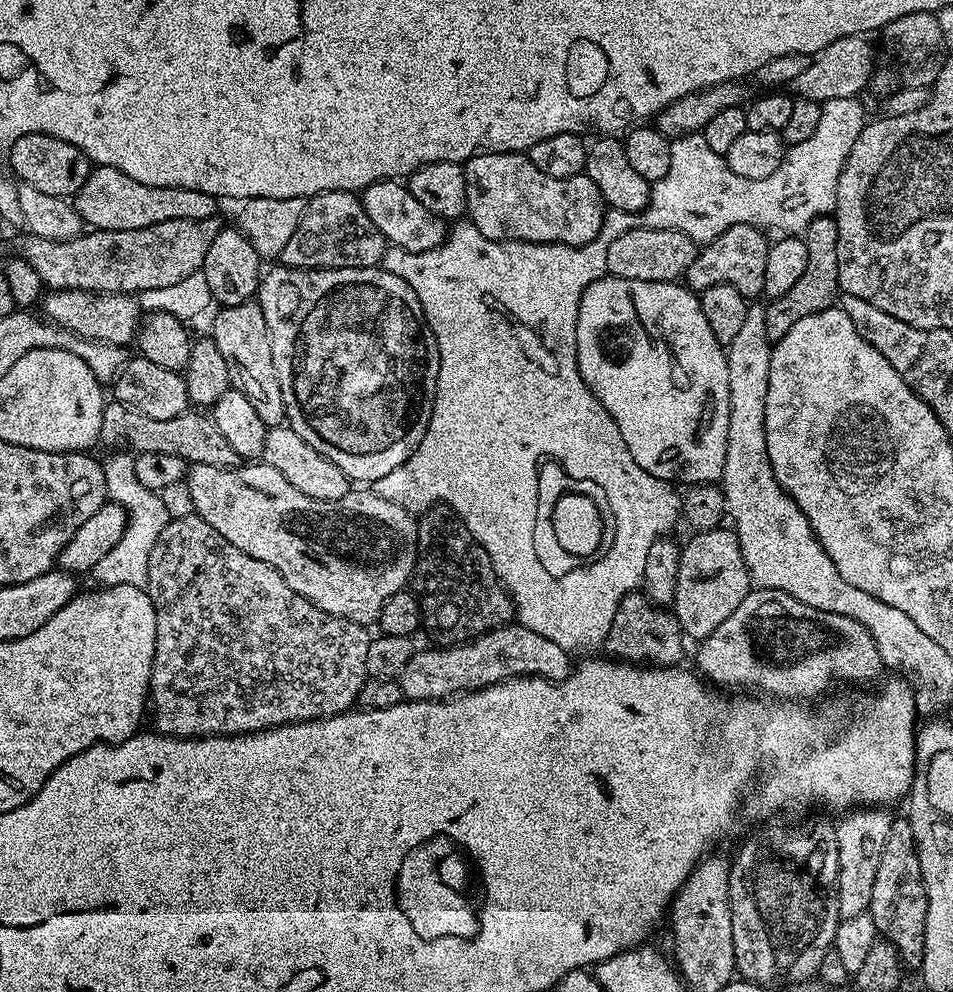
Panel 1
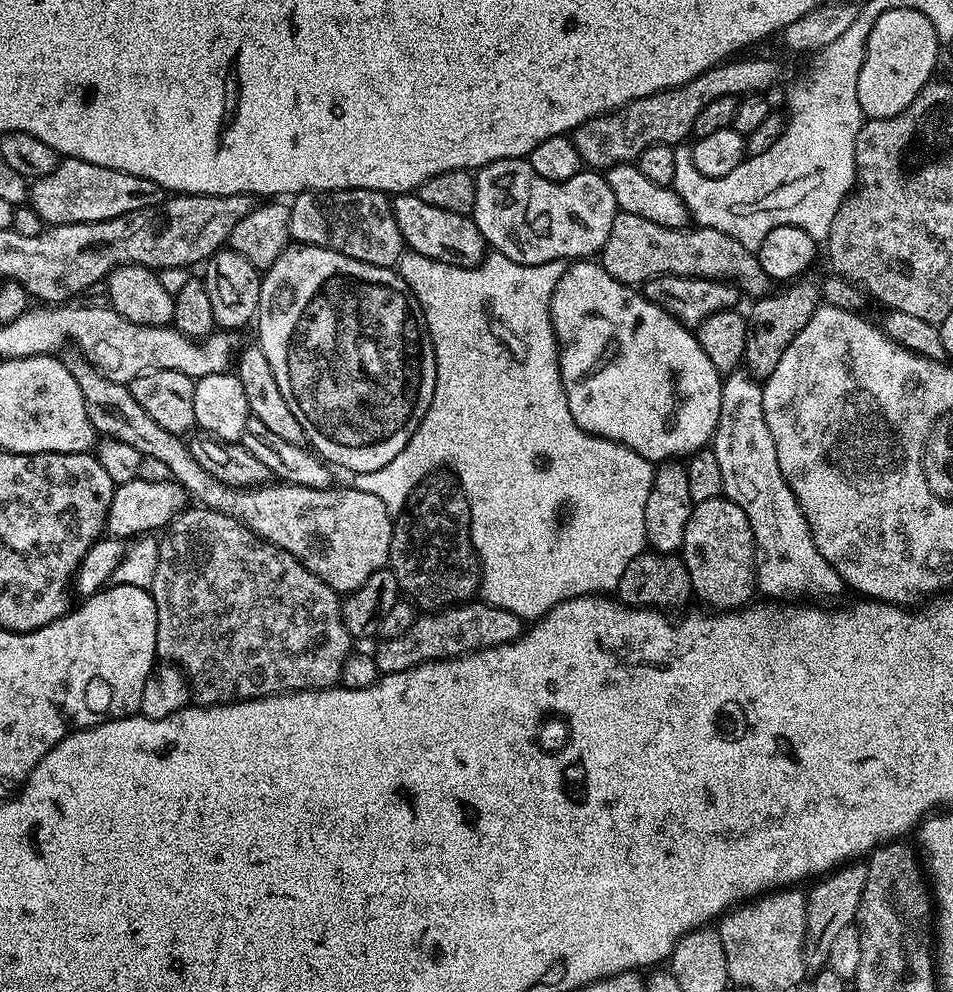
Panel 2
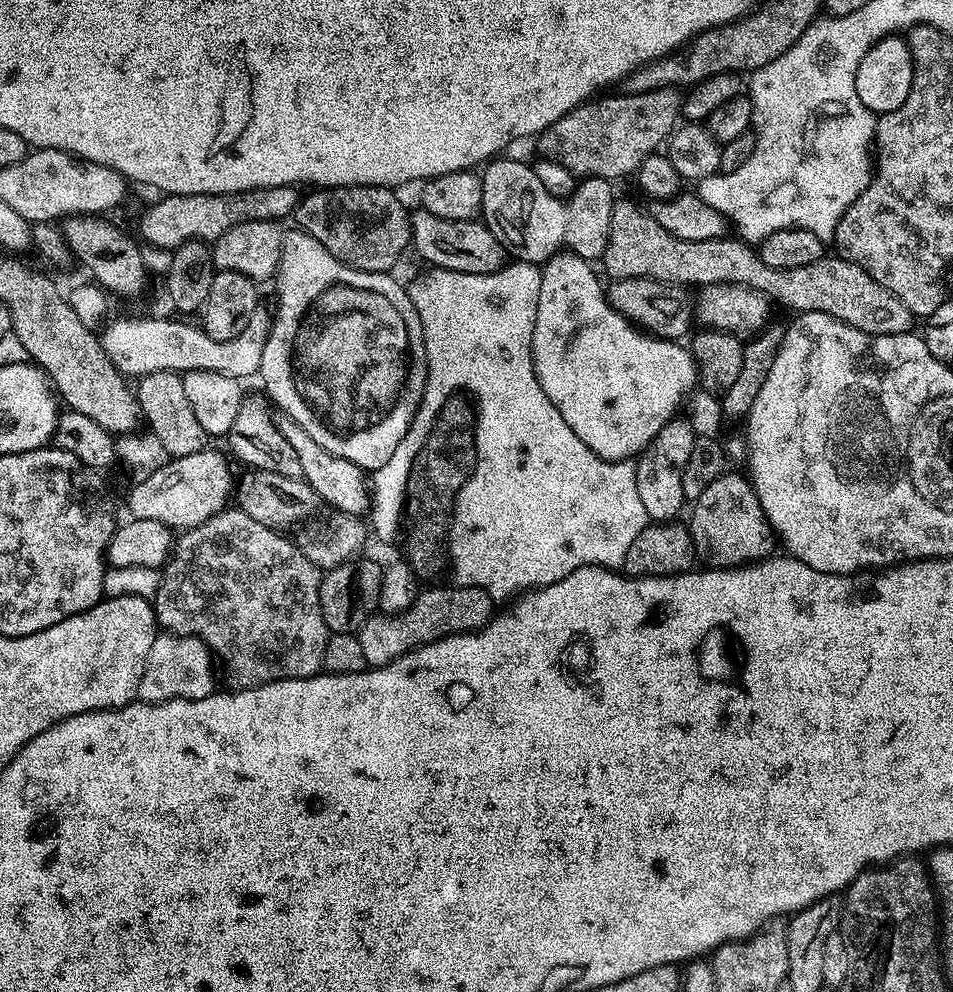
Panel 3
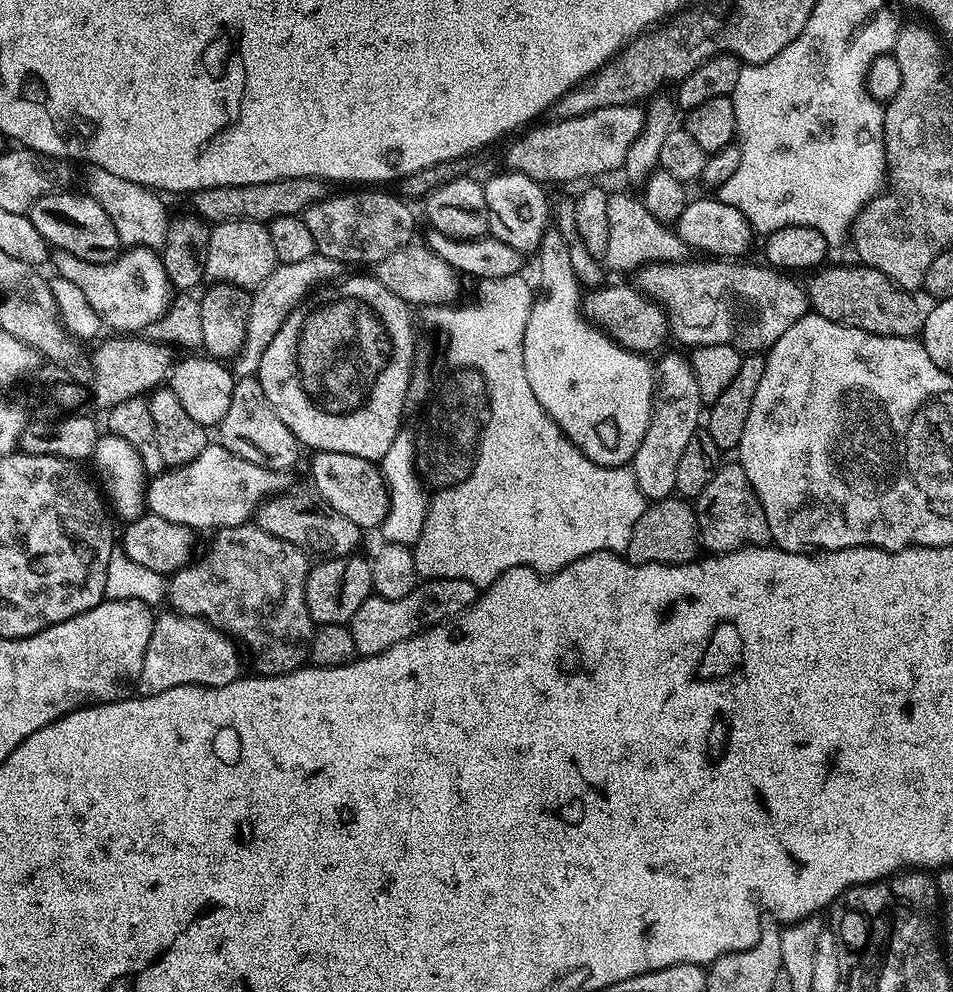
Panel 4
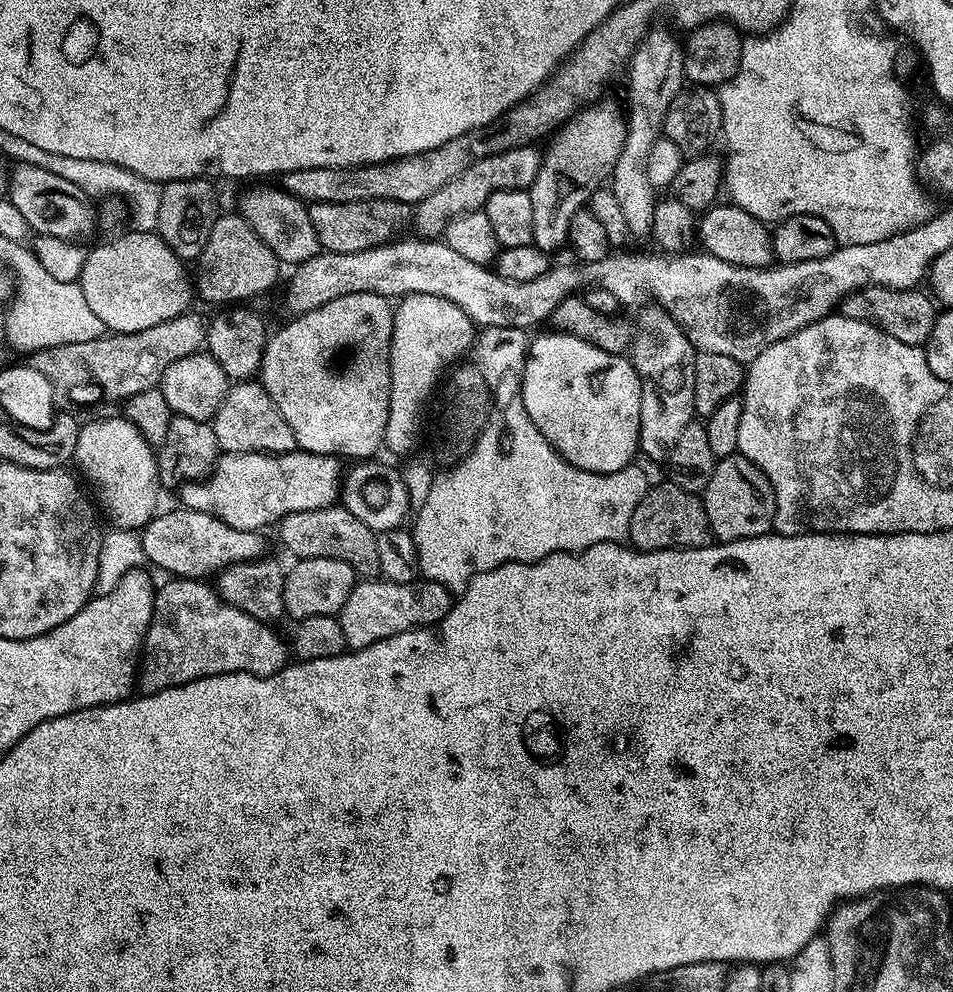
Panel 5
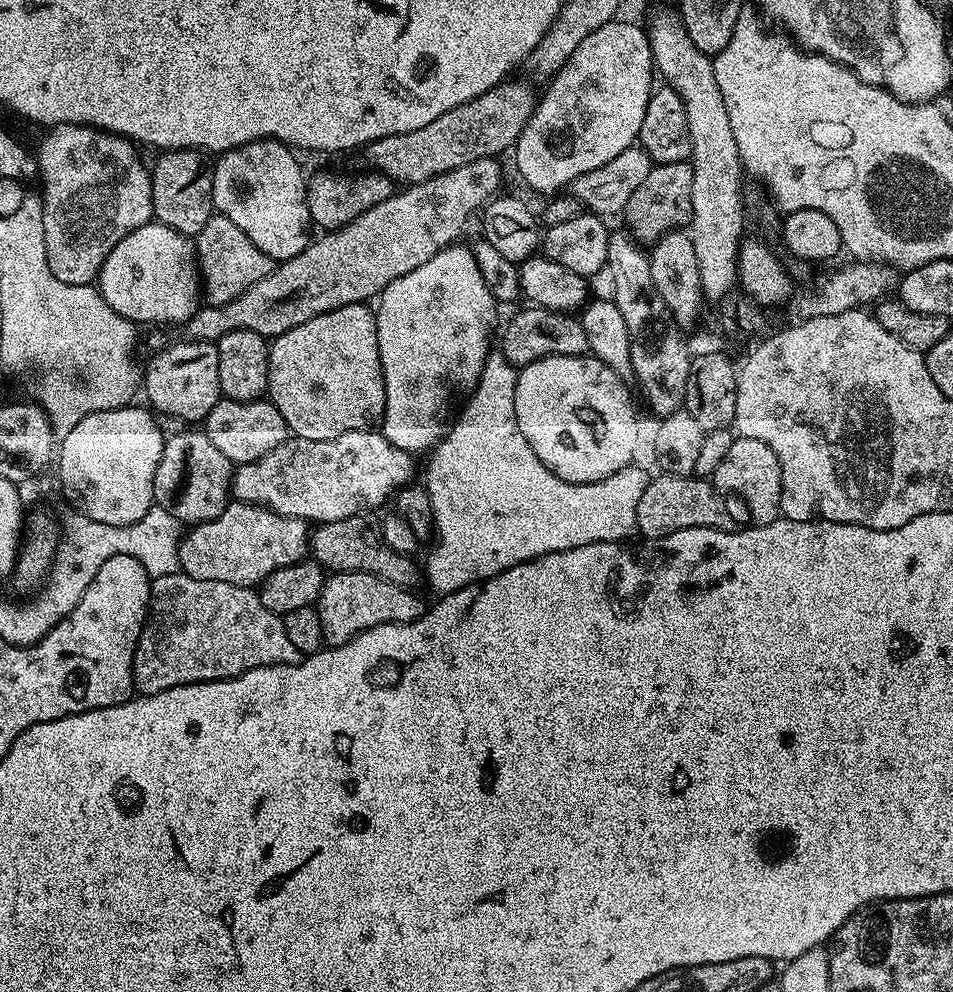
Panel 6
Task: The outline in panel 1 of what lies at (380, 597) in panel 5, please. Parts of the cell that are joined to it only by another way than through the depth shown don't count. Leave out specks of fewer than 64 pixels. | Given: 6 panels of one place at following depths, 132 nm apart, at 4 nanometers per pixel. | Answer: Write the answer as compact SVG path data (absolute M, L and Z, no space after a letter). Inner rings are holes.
M519 622L491 628L467 644L431 647L416 651L398 677L401 693L408 700L448 698L456 693L485 688L500 680L511 680L514 676L541 676L543 680L559 682L566 679L570 671L569 653L558 646L558 642L534 634L534 630Z

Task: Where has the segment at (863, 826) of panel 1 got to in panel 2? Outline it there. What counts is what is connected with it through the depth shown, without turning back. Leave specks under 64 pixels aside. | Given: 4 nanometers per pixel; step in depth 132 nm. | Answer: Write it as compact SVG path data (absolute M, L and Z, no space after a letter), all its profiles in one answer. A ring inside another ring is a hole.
M849 862L817 879L808 898L808 934L804 944L804 957L807 967L819 970L828 963L830 945L839 932L846 930L859 917L862 890L866 890L867 863Z

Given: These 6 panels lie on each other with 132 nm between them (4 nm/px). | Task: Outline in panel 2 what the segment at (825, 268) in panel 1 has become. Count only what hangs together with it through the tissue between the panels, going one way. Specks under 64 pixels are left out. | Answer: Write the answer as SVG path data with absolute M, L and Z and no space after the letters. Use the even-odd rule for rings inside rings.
M797 278L784 288L781 292L773 291L765 294L755 301L752 309L747 309L746 319L748 321L748 333L746 334L746 350L744 351L743 363L755 376L763 382L774 374L778 362L782 362L782 354L786 354L786 346L798 338L798 334L814 318L814 314L822 306L820 300L820 288L809 278Z

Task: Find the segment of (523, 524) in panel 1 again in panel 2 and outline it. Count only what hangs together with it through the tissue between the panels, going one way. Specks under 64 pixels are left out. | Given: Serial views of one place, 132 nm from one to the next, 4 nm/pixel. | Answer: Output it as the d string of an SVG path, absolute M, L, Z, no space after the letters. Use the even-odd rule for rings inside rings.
M405 250L400 256L398 271L406 286L418 298L422 306L424 321L428 332L432 336L432 345L436 355L436 381L434 382L434 398L410 442L384 468L379 468L375 474L364 474L359 477L358 487L364 492L375 492L378 498L384 500L390 510L399 510L410 498L410 494L421 482L429 476L447 470L458 481L460 488L468 499L468 513L470 514L470 530L472 531L472 544L476 547L476 557L480 559L482 579L480 592L487 603L496 608L510 610L510 614L519 616L521 621L535 622L541 616L546 615L554 606L558 606L564 600L572 600L576 596L591 596L593 594L608 594L619 586L619 579L623 571L632 559L646 548L644 536L644 518L646 502L650 496L654 475L654 468L649 461L641 460L639 456L632 455L628 448L620 445L604 442L599 446L604 457L599 460L592 451L595 450L597 441L591 435L581 435L573 430L572 415L568 409L568 393L564 390L564 379L560 375L560 349L556 343L556 331L552 325L552 295L554 286L562 278L565 265L561 261L546 262L545 264L519 264L513 260L503 258L485 258L475 268L459 268L453 264L443 264L437 260L426 258L422 254L411 250ZM551 408L556 411L556 429L552 436L560 440L564 432L572 431L568 440L576 444L580 440L580 448L588 452L584 460L540 460L540 424L544 424L551 418Z

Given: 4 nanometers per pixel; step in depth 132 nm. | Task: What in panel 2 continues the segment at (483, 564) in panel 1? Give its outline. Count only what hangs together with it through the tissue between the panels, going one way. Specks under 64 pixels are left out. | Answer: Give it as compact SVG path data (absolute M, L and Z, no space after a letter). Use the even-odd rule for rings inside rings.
M451 475L429 476L399 509L392 521L387 567L396 575L401 593L424 614L443 612L480 592L482 573L472 544L468 499Z

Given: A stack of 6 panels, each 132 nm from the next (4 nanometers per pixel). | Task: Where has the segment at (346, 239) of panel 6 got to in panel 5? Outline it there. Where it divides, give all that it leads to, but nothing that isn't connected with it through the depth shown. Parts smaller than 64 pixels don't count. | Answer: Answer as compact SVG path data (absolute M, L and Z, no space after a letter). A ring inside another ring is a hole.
M532 146L506 150L502 154L494 154L490 158L482 158L478 162L466 166L466 170L462 170L462 174L458 174L458 178L450 178L450 182L446 182L446 186L442 186L440 190L434 190L434 194L430 194L425 200L421 200L419 204L415 205L414 220L416 216L416 228L420 231L417 233L424 238L439 237L443 233L444 227L455 216L460 216L464 212L481 211L490 198L490 194L502 190L522 192L531 188L540 169L541 153L535 152L536 150ZM188 310L183 315L159 322L136 333L115 333L99 336L90 342L66 342L49 348L39 348L27 357L26 364L44 374L53 389L71 390L83 383L97 383L108 400L124 402L142 390L157 387L166 370L178 358L192 356L206 344L205 317Z

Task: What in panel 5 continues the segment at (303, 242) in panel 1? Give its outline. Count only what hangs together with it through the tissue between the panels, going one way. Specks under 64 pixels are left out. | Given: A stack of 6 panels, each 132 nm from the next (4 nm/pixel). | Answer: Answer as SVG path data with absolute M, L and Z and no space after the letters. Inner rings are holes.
M367 200L366 202L346 202L345 204L331 204L322 202L321 204L307 205L310 214L310 224L312 233L316 235L316 244L323 251L337 252L338 254L350 254L358 250L370 250L380 244L389 243L397 235L396 231L404 224L404 219L409 219L409 205L399 204L396 200Z

